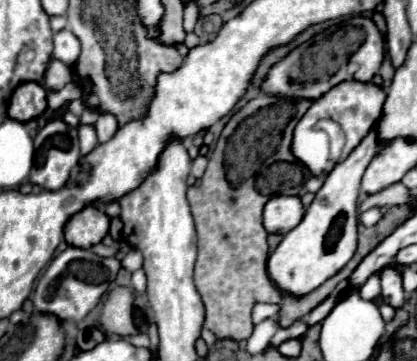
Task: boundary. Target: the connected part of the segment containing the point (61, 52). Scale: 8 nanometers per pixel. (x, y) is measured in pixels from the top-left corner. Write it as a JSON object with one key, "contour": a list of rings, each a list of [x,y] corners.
{"contour":[[[62,29],[54,33],[54,53],[52,53],[54,59],[60,59],[66,65],[74,65],[78,55],[80,55],[80,41],[72,31]]]}

